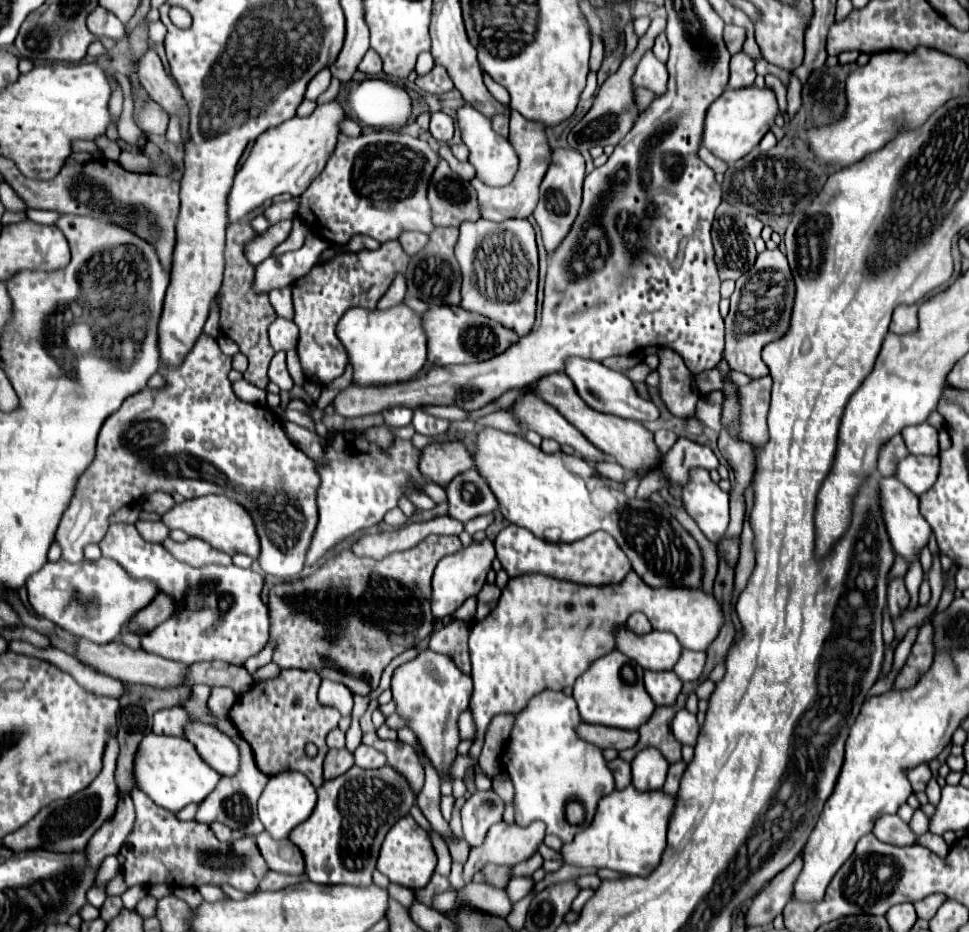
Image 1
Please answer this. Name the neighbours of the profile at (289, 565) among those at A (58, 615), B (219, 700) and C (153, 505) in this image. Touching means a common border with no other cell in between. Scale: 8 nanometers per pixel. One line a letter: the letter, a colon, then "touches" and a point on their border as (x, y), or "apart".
A: touches (71, 562)
B: apart
C: touches (154, 493)

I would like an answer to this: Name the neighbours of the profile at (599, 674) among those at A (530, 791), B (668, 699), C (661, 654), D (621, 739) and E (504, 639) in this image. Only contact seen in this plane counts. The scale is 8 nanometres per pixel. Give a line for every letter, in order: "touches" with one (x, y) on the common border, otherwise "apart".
A: touches (577, 707)
B: touches (647, 690)
C: touches (635, 661)
D: touches (609, 726)
E: touches (590, 665)

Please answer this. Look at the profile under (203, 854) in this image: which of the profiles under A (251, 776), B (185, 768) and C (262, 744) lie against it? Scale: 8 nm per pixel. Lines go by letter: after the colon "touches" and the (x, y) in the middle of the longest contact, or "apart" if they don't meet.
A: touches (201, 822)
B: touches (155, 802)
C: apart

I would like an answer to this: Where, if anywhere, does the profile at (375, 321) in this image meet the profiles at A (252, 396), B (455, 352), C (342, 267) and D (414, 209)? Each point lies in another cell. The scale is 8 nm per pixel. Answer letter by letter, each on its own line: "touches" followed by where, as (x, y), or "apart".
A: apart
B: touches (425, 335)
C: touches (341, 318)
D: apart

